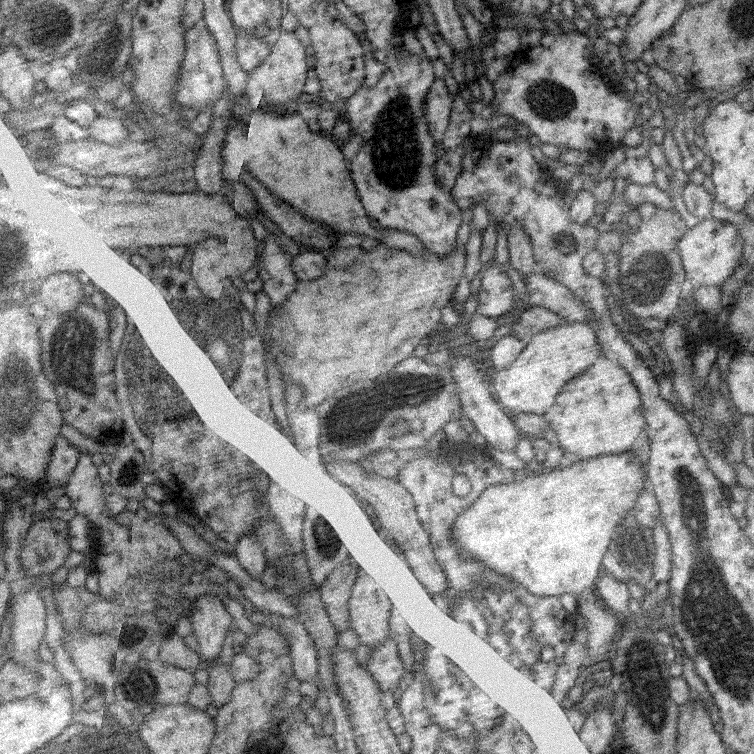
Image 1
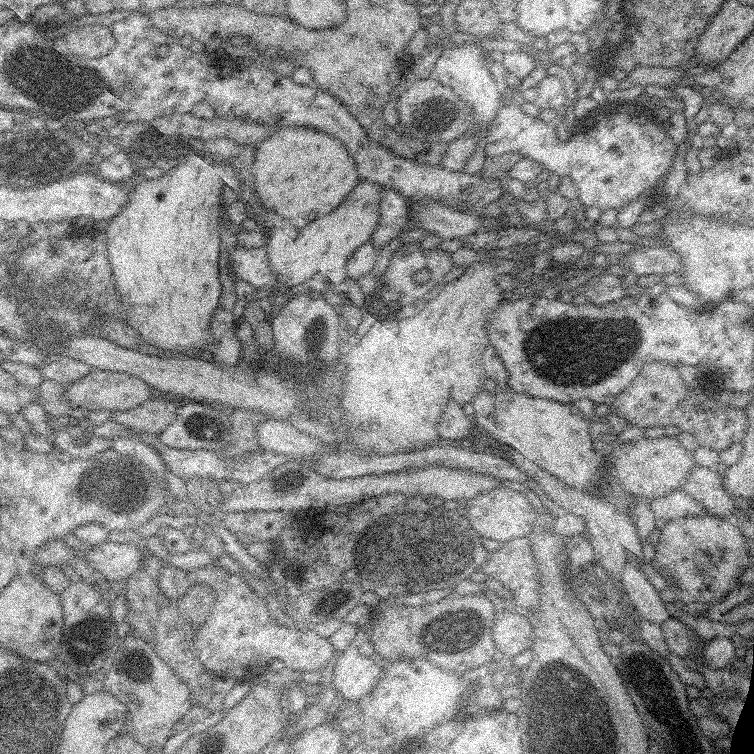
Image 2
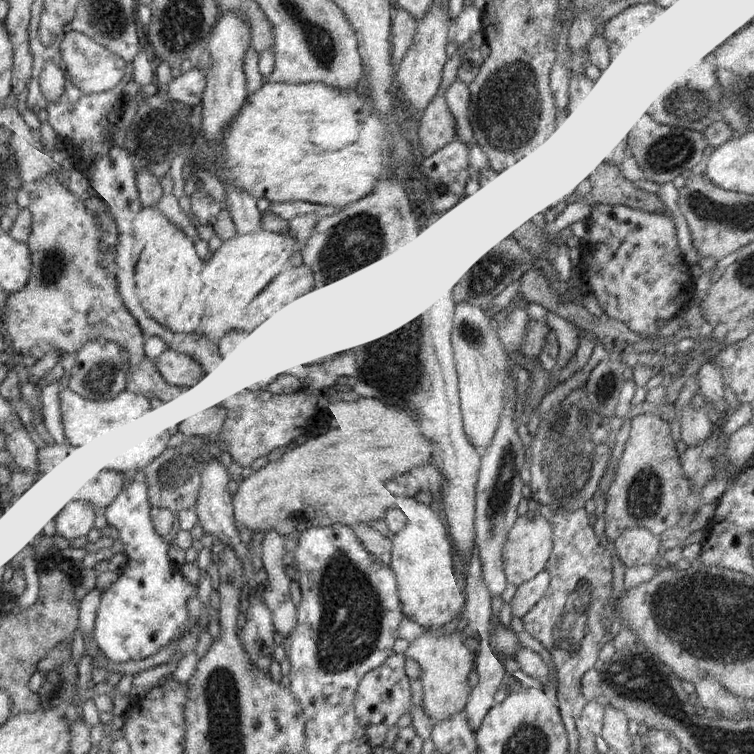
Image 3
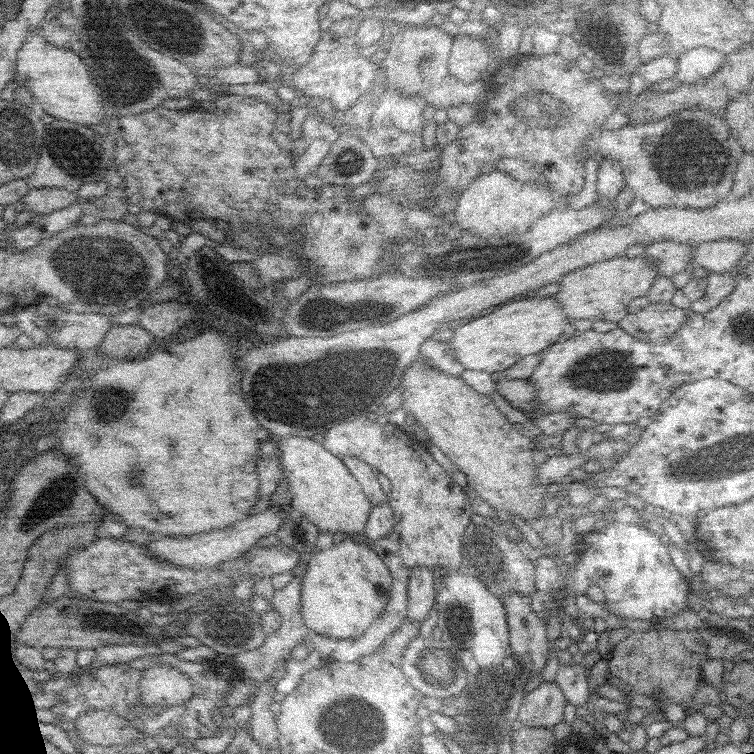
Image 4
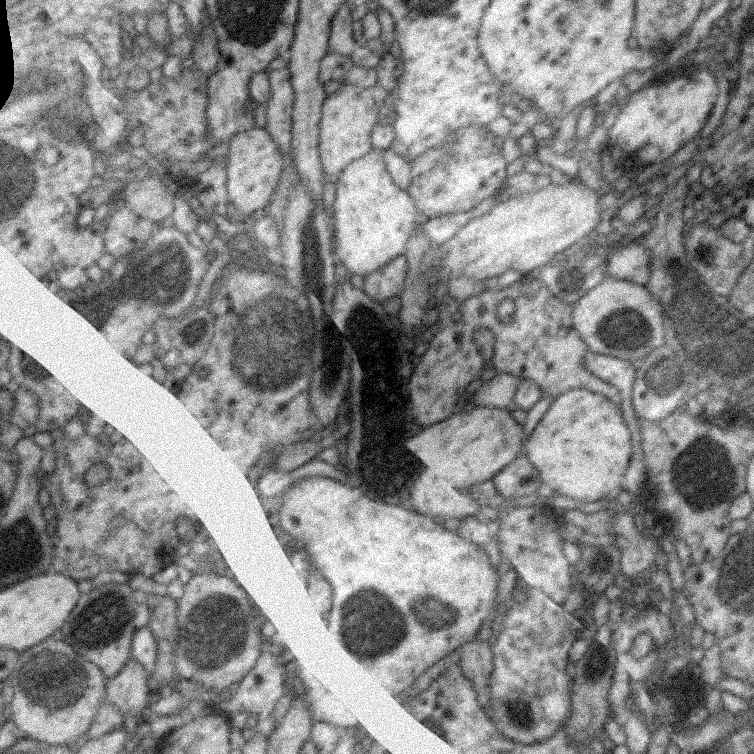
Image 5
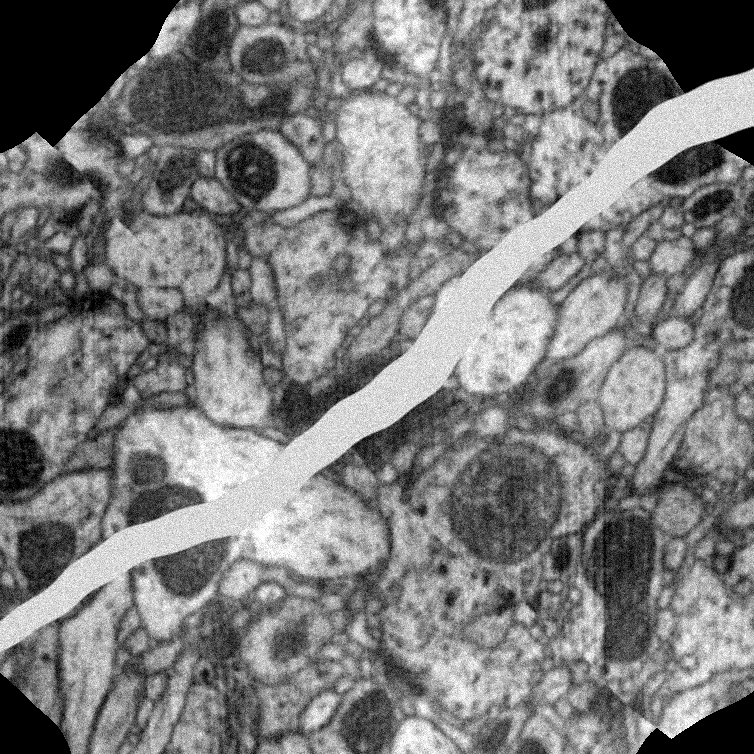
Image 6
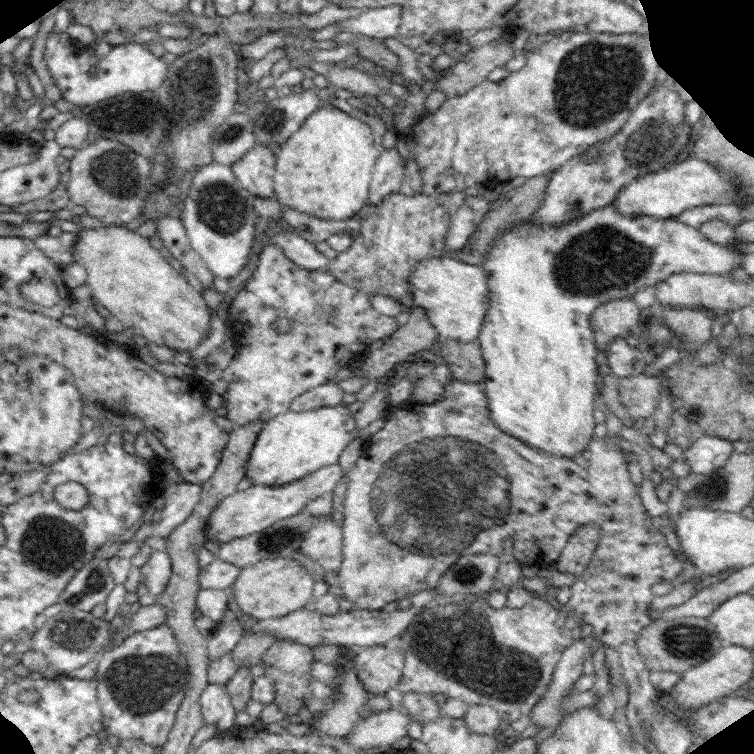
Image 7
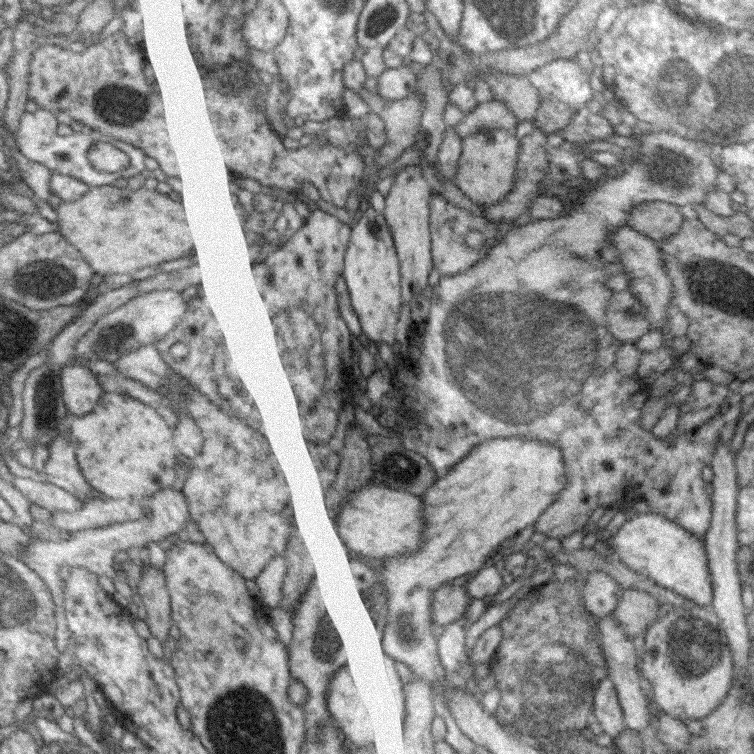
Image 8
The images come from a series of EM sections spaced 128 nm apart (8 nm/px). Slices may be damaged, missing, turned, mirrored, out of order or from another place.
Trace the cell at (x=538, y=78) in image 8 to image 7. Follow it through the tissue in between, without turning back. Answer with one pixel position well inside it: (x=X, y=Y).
(x=215, y=705)

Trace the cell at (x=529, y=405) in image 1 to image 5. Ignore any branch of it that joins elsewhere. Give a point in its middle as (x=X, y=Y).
(x=475, y=447)

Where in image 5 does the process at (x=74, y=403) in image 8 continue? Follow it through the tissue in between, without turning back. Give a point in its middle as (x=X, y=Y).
(x=619, y=374)

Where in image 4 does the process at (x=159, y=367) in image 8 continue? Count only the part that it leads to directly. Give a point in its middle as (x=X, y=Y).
(x=364, y=475)

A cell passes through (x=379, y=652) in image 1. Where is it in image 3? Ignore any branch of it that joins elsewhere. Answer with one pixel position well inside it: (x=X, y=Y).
(x=402, y=25)

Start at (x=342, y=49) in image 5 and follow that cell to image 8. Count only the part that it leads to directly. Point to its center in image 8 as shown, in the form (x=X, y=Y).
(x=393, y=85)

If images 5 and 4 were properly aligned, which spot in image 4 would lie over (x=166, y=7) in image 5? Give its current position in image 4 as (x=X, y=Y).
(x=663, y=62)

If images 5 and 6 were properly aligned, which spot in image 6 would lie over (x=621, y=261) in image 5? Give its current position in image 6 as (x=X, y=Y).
(x=305, y=130)

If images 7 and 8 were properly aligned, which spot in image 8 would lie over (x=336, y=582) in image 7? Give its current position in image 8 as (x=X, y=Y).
(x=520, y=230)

